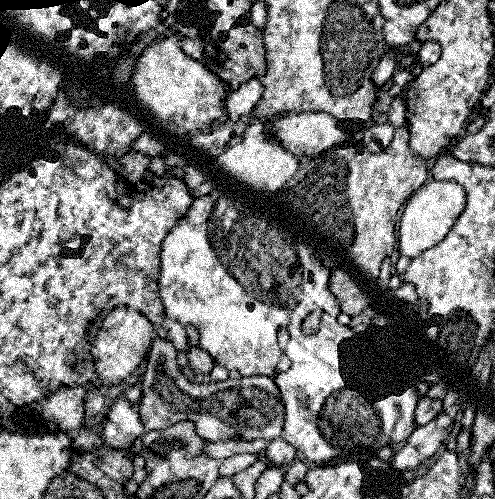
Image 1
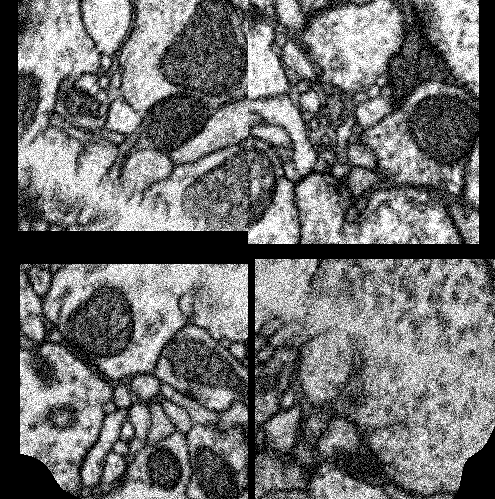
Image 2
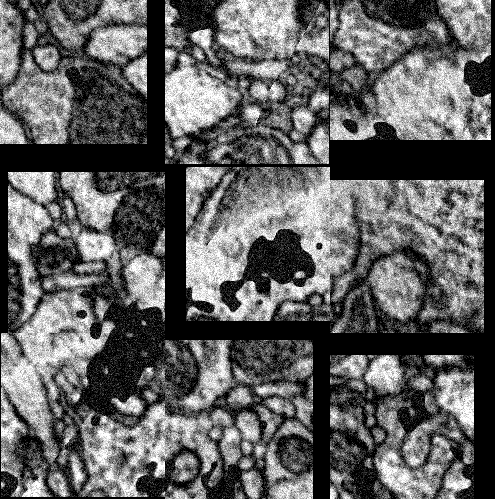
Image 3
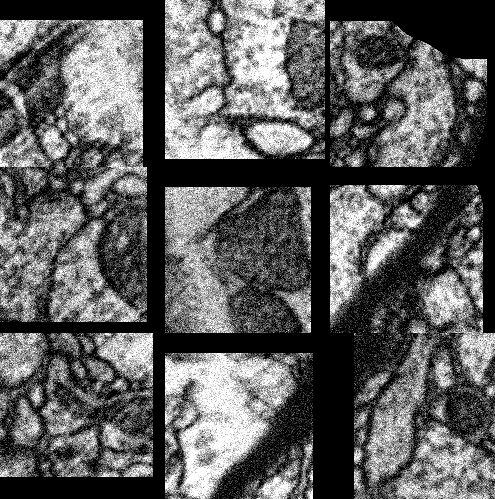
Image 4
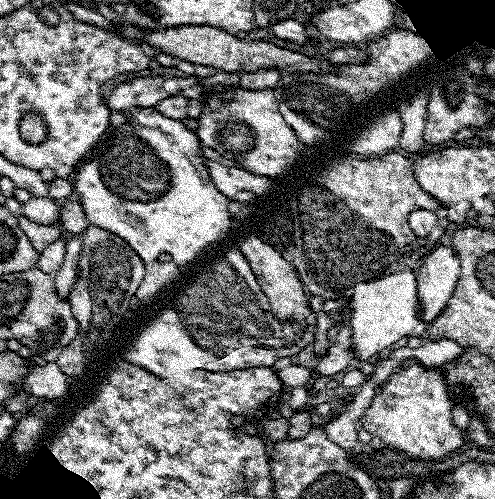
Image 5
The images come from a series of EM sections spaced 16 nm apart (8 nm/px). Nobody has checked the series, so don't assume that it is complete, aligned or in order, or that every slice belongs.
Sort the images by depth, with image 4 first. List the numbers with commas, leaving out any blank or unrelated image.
4, 2, 1, 5, 3

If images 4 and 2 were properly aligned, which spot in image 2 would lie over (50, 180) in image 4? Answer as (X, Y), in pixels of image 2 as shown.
(345, 172)

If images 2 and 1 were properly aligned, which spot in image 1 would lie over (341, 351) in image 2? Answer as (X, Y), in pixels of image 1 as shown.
(116, 323)

